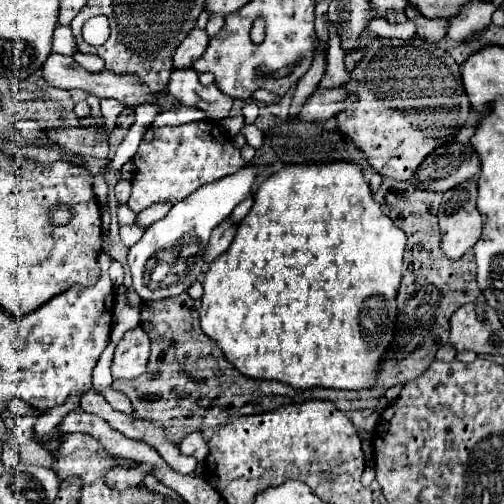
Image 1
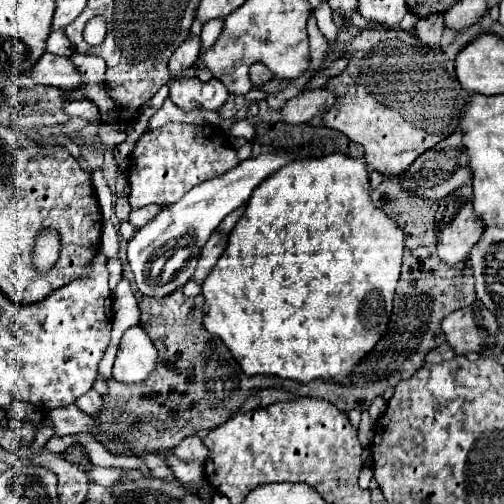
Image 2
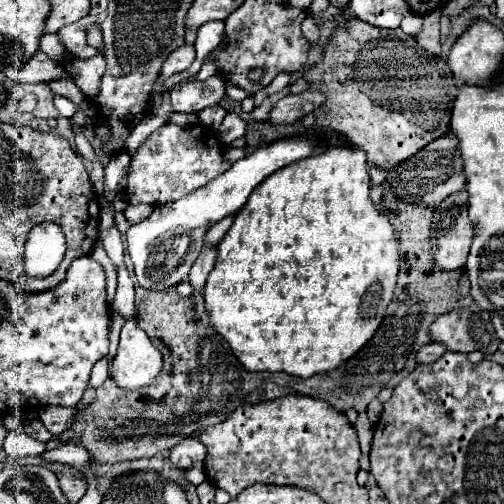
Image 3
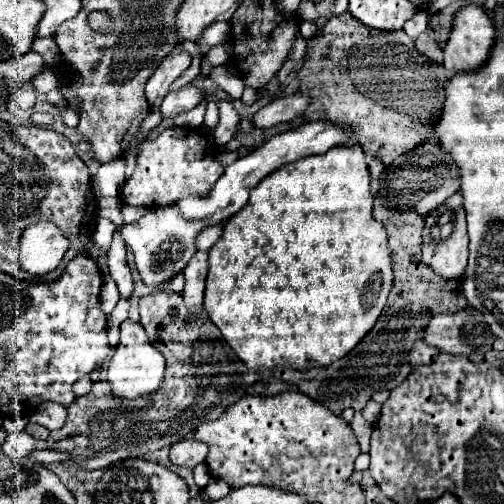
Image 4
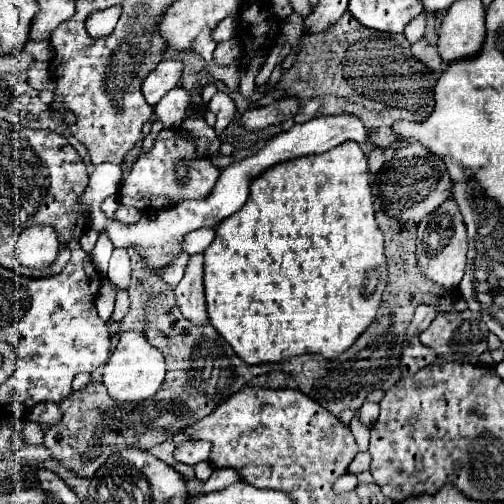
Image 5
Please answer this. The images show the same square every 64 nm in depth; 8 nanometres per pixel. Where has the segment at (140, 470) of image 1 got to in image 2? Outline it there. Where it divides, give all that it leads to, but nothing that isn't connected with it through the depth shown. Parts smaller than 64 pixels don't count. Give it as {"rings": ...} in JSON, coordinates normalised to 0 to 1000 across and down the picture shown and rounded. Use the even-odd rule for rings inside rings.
{"rings":[[[187,925],[187,933],[175,937],[175,952],[179,956],[202,960],[210,968],[226,968],[226,960],[234,960],[242,948],[246,948],[246,933],[238,933],[238,929],[198,929],[198,925]]]}

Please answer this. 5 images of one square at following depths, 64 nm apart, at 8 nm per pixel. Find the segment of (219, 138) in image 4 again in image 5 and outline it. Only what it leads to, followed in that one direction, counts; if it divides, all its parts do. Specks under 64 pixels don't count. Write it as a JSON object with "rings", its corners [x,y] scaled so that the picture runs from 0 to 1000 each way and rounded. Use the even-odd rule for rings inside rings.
{"rings":[[[429,183],[425,194],[417,198],[413,218],[421,218],[429,226],[429,234],[433,234],[425,258],[437,266],[456,250],[460,234],[464,234],[464,222],[468,222],[468,210],[464,210],[460,194],[448,183]]]}

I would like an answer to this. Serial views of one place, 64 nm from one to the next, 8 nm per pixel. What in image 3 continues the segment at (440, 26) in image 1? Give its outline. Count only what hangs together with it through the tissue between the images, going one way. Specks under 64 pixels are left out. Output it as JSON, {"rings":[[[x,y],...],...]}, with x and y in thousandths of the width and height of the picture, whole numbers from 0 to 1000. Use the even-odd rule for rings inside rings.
{"rings":[[[861,20],[841,32],[837,63],[825,71],[829,87],[857,107],[873,107],[873,20]]]}

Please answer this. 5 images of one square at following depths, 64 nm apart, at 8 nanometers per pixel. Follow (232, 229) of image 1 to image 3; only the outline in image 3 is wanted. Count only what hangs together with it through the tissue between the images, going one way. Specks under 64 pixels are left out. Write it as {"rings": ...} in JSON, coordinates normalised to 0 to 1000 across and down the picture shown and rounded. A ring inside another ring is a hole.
{"rings":[[[405,488],[397,508],[393,508],[393,516],[385,520],[385,528],[381,528],[377,544],[373,544],[373,556],[377,556],[377,563],[381,563],[389,583],[397,583],[405,575],[405,560],[409,560],[417,536],[425,532],[429,508],[433,508],[429,488]]]}

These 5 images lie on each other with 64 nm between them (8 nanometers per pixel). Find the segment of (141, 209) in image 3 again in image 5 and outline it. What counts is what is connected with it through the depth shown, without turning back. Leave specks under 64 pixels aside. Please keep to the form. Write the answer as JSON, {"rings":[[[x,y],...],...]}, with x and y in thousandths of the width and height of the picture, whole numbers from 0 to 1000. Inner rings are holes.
{"rings":[[[238,409],[234,421],[230,421],[230,437],[246,440],[246,444],[262,444],[270,437],[278,437],[282,421],[274,413],[254,413],[254,409]]]}

